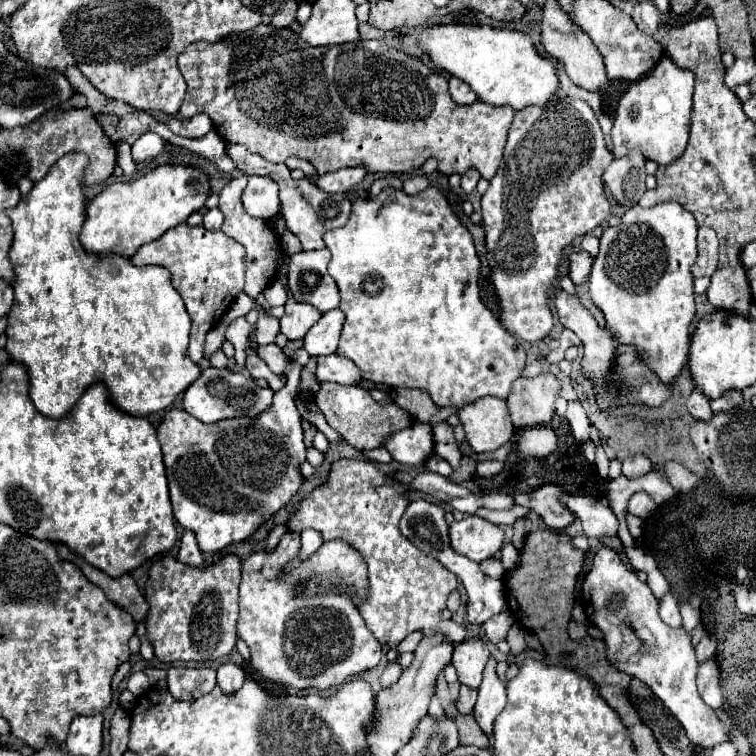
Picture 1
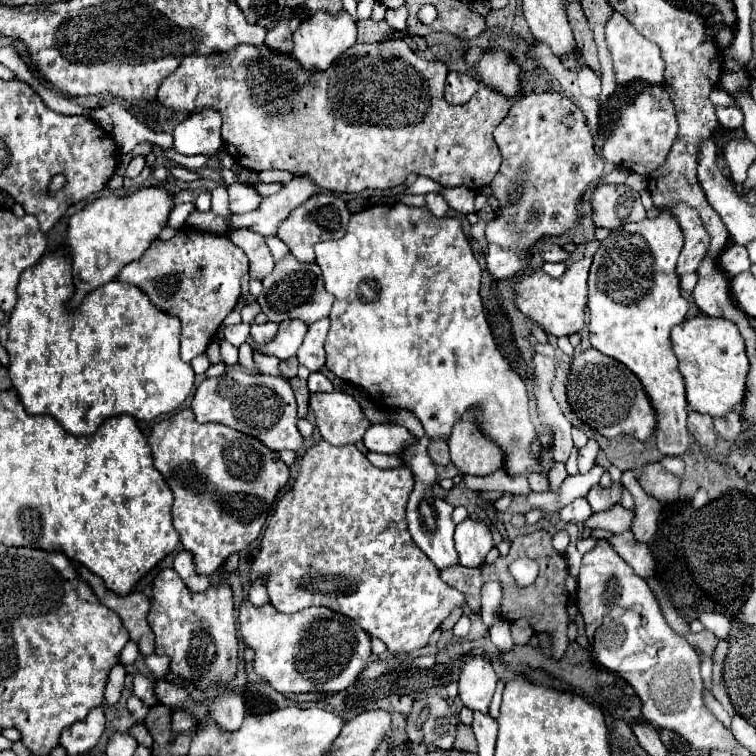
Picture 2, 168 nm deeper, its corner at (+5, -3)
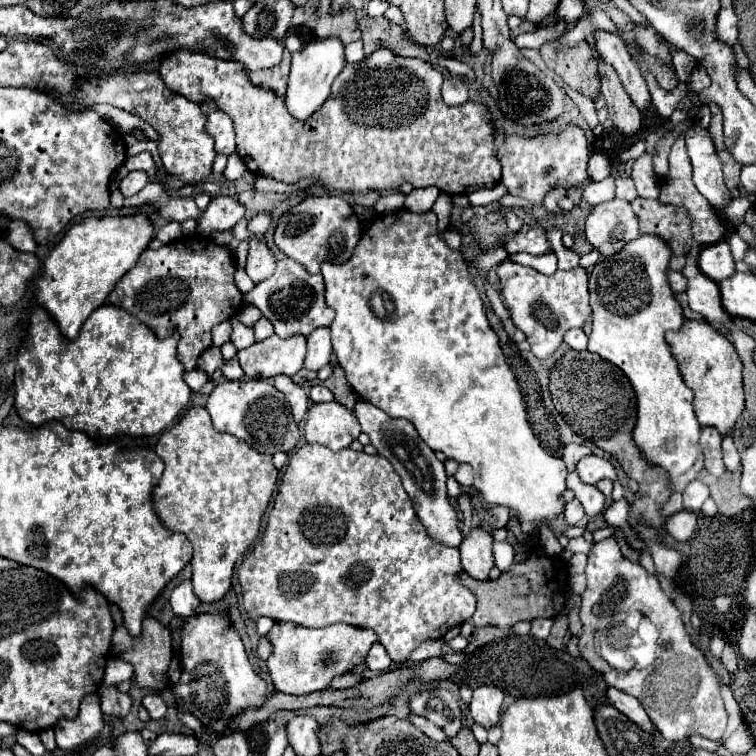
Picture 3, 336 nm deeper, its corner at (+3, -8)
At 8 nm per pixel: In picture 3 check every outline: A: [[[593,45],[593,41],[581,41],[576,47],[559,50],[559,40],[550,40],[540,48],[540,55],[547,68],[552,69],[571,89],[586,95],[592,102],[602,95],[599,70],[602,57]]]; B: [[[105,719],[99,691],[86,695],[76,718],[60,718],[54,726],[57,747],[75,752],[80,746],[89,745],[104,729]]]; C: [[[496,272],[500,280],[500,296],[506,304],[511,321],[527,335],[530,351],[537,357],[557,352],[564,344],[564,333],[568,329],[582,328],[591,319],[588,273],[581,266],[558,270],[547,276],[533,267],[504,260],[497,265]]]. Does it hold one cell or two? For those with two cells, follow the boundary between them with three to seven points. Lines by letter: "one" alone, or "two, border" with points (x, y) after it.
A: one
B: one
C: one

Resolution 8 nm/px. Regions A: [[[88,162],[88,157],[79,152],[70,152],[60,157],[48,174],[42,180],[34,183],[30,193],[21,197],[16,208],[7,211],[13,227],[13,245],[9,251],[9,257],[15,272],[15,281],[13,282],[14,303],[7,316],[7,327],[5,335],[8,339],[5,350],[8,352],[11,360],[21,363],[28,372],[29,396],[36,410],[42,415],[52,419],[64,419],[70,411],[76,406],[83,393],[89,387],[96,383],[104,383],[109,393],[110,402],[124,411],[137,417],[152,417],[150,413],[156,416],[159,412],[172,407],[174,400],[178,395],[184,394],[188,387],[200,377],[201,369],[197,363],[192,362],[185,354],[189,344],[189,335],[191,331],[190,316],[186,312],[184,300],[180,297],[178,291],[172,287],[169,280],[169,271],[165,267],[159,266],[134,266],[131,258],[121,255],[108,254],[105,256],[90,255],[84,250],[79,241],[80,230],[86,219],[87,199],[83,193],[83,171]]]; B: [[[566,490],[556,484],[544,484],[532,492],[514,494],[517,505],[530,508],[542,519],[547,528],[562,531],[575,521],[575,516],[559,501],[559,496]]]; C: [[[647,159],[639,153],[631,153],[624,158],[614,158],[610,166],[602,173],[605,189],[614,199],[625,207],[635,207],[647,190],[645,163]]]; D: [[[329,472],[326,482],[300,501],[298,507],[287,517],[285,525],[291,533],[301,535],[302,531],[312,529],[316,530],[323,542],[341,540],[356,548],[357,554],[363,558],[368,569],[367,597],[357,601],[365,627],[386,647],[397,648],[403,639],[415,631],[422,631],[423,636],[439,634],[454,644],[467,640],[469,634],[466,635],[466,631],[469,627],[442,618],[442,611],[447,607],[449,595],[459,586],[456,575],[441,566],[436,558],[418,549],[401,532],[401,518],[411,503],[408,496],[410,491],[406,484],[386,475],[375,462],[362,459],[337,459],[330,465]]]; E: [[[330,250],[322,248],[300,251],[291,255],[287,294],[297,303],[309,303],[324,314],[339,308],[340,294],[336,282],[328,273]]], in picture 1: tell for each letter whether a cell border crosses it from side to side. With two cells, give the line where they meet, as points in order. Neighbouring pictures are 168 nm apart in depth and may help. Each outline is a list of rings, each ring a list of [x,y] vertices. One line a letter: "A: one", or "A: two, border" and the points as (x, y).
A: one
B: one
C: one
D: one
E: one

